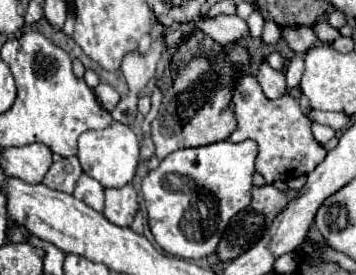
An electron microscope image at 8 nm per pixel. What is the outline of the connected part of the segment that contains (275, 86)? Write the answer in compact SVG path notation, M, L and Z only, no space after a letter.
M267 61L261 65L257 79L259 79L259 85L261 85L261 89L263 89L267 99L279 99L279 97L283 97L287 93L287 89L285 89L285 75L281 71L271 69L267 65Z

